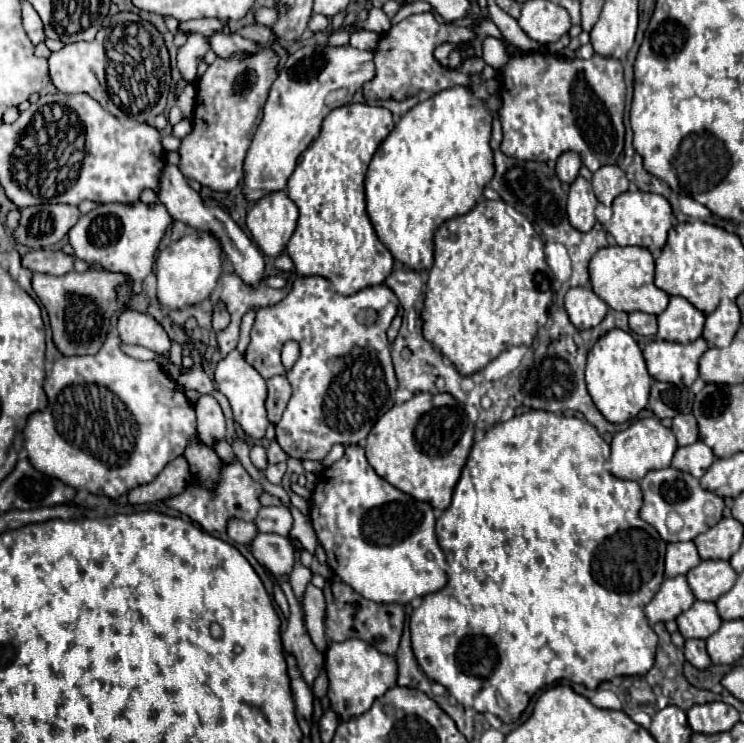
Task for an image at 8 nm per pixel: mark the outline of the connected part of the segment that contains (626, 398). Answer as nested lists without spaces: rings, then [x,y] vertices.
[[[614,328],[602,338],[598,338],[598,342],[590,348],[586,364],[586,386],[596,408],[608,422],[628,422],[636,418],[640,410],[646,408],[650,392],[650,374],[646,370],[646,362],[638,344],[628,332]]]

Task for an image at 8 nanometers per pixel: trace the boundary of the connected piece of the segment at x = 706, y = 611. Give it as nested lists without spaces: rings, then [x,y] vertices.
[[[696,600],[690,610],[682,612],[682,616],[676,618],[678,632],[684,638],[710,638],[722,624],[716,604],[714,602],[700,602]]]

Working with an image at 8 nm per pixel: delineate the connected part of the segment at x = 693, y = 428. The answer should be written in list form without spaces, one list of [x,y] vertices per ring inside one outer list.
[[[682,414],[672,420],[672,432],[678,440],[678,446],[688,446],[698,440],[698,426],[692,414]]]

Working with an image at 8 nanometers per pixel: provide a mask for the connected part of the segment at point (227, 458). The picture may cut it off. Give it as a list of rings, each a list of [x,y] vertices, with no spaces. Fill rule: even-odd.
[[[226,440],[218,442],[218,444],[214,446],[214,450],[216,450],[216,454],[218,454],[226,464],[234,464],[234,462],[236,462],[236,454],[234,454],[232,446],[230,446]]]

